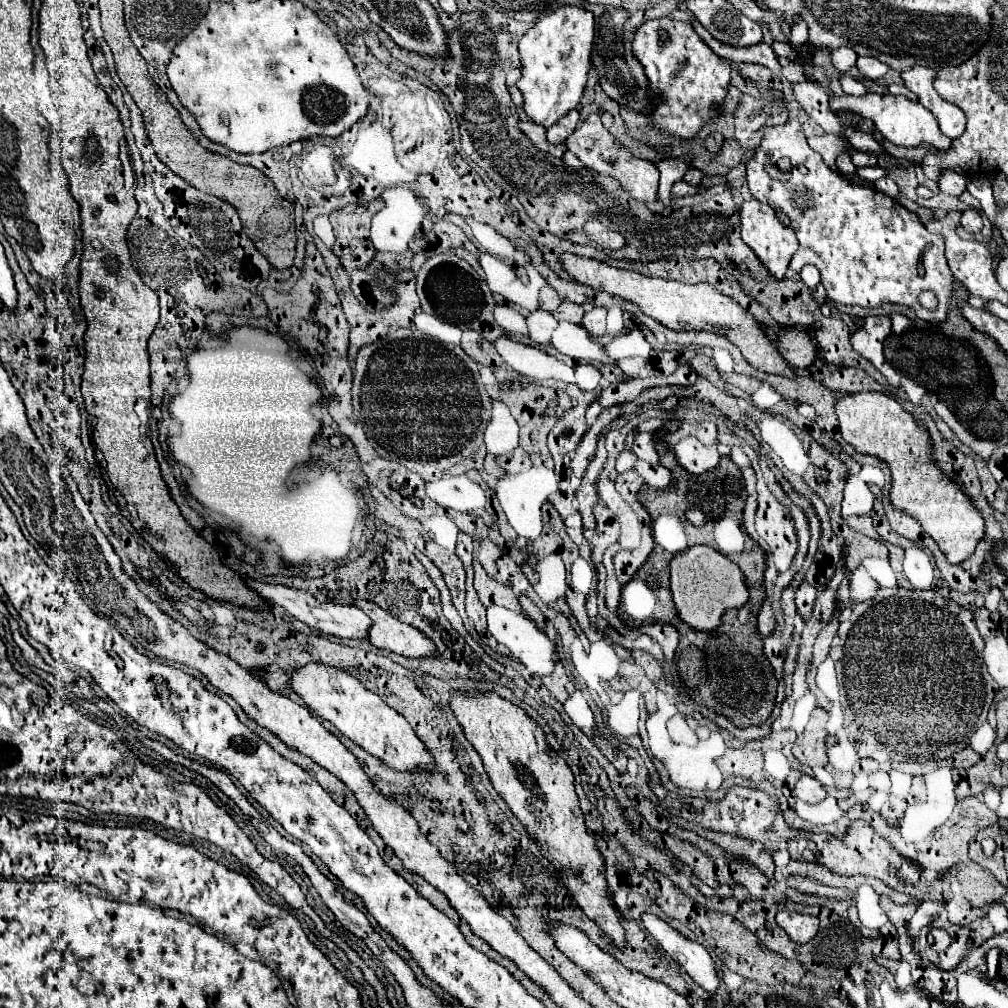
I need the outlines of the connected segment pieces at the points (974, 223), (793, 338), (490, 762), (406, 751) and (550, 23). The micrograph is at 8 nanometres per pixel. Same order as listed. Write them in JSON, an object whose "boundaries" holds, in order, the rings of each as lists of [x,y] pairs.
{"boundaries":[[[[967,208],[963,214],[961,214],[961,226],[971,232],[971,234],[977,234],[983,230],[983,218],[981,214],[975,210],[975,208]]],[[[781,328],[777,346],[781,356],[795,368],[809,368],[817,358],[817,346],[807,330]]],[[[453,692],[449,706],[465,738],[481,756],[495,792],[539,844],[543,858],[553,864],[561,882],[587,918],[609,934],[617,948],[625,948],[627,940],[621,914],[607,886],[603,854],[597,848],[595,836],[587,832],[585,816],[573,788],[573,772],[549,746],[545,730],[523,708],[501,698],[497,692]]],[[[311,662],[301,668],[293,668],[289,674],[289,688],[323,720],[333,722],[333,726],[359,744],[369,754],[383,760],[387,766],[399,772],[417,772],[421,768],[433,770],[433,758],[415,736],[407,720],[389,708],[377,694],[367,690],[355,676],[345,670],[325,666],[321,662]]],[[[579,6],[557,8],[553,14],[545,16],[531,30],[527,30],[527,34],[519,40],[523,76],[517,82],[517,88],[525,98],[523,110],[533,122],[549,128],[579,104],[587,72],[591,68],[591,46],[593,14]]]]}

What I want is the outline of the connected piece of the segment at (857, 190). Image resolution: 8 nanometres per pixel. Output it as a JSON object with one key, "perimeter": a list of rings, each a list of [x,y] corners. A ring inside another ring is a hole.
{"perimeter":[[[797,120],[767,128],[755,156],[747,162],[747,182],[751,194],[769,204],[777,218],[793,228],[799,238],[799,250],[791,258],[789,268],[801,272],[803,266],[813,264],[821,272],[821,284],[835,304],[873,308],[881,302],[895,302],[915,308],[921,320],[943,322],[947,318],[947,306],[955,304],[955,300],[951,294],[953,274],[947,266],[943,238],[927,232],[919,216],[905,210],[895,198],[871,186],[853,184],[833,172],[809,148]],[[781,158],[791,160],[787,180],[775,180],[765,168],[767,164],[777,166]],[[919,262],[923,262],[923,276],[917,270]],[[925,290],[935,292],[939,302],[935,310],[921,306],[919,294]]]}

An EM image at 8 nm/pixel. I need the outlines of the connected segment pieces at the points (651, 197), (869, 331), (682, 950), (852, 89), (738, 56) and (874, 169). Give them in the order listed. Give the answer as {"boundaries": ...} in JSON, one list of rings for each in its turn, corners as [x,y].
{"boundaries":[[[[589,114],[577,128],[575,132],[567,138],[567,148],[569,152],[573,152],[585,166],[593,168],[599,174],[611,176],[615,180],[621,182],[621,186],[625,188],[625,192],[637,200],[637,202],[655,202],[657,200],[657,188],[659,188],[659,170],[653,162],[643,160],[639,156],[635,156],[629,148],[625,148],[621,142],[617,142],[617,138],[605,130],[601,126],[599,114]]],[[[867,316],[865,324],[851,336],[851,346],[863,354],[873,366],[891,382],[891,386],[901,384],[899,372],[885,360],[883,342],[891,334],[891,318],[889,316]]],[[[645,912],[641,914],[641,920],[651,938],[659,942],[659,946],[681,966],[683,972],[687,972],[707,992],[717,990],[719,978],[715,974],[715,964],[701,944],[685,938],[655,914]]],[[[843,74],[841,76],[841,86],[843,86],[843,92],[851,94],[851,96],[863,96],[863,94],[867,94],[865,86],[861,84],[861,80],[853,78],[851,74]]],[[[709,32],[703,38],[705,44],[721,58],[725,60],[733,60],[733,62],[751,62],[751,64],[761,64],[773,72],[781,72],[781,64],[779,58],[775,56],[775,52],[771,50],[769,44],[757,44],[757,46],[749,46],[749,48],[735,48],[735,46],[725,46],[723,42],[717,42]]],[[[871,166],[871,168],[857,168],[855,174],[857,174],[861,180],[865,180],[865,182],[875,182],[875,180],[883,178],[887,172],[885,172],[885,168],[881,168],[881,166]]]]}

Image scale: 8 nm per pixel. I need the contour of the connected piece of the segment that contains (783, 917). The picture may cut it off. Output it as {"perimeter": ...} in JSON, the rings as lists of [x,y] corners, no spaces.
{"perimeter":[[[779,910],[777,912],[777,924],[793,938],[793,942],[809,942],[817,930],[819,930],[819,918],[809,916],[809,914],[799,914],[799,912],[789,912],[789,910]]]}

